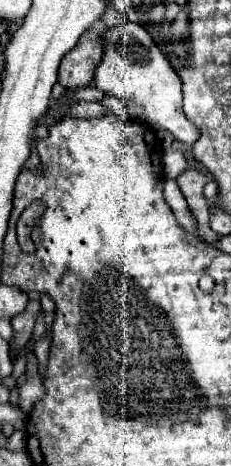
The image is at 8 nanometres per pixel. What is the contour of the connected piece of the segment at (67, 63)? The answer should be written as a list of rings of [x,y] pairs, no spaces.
[[[85,31],[79,43],[63,57],[59,67],[59,83],[65,89],[85,87],[93,81],[95,67],[103,57],[103,37],[97,31]]]

